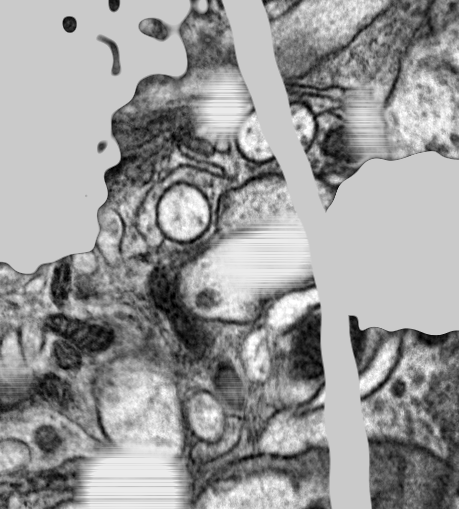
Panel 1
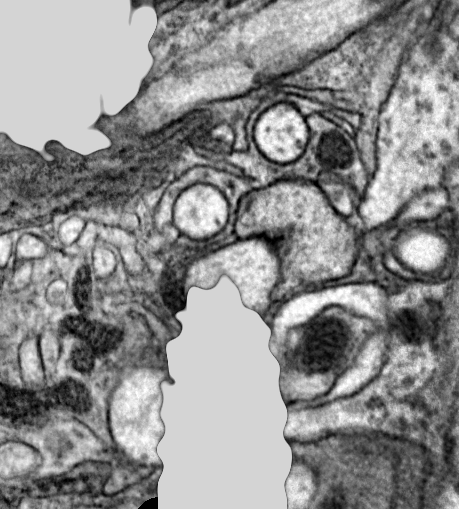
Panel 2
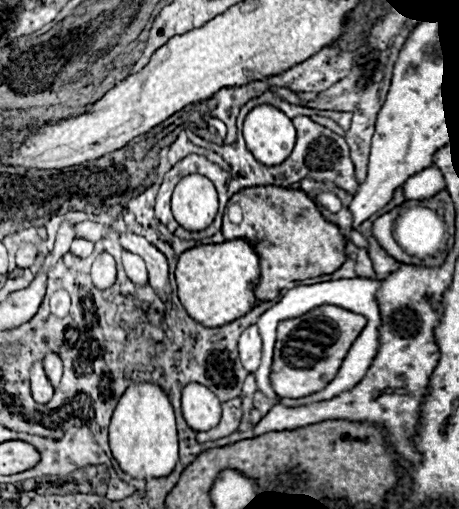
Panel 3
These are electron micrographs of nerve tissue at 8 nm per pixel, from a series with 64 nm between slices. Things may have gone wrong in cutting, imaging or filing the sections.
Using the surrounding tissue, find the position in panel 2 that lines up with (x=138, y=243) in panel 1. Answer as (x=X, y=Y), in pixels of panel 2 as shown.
(x=152, y=241)

